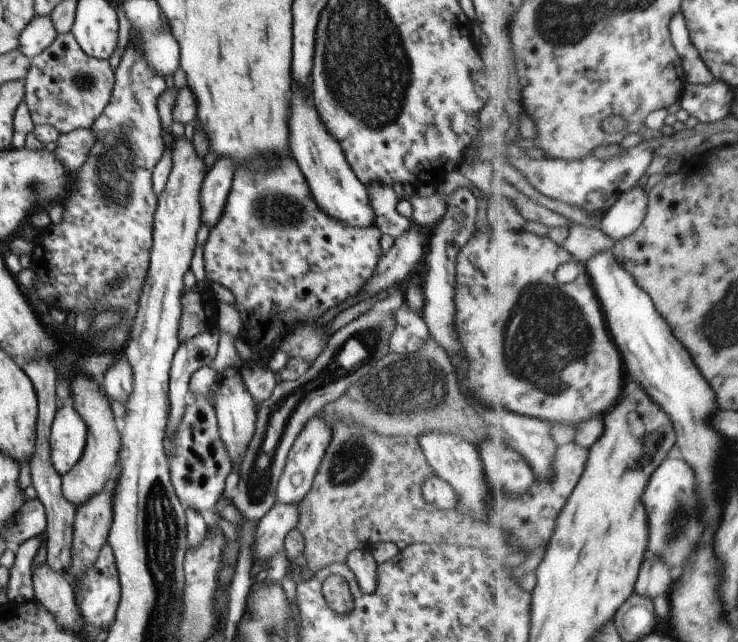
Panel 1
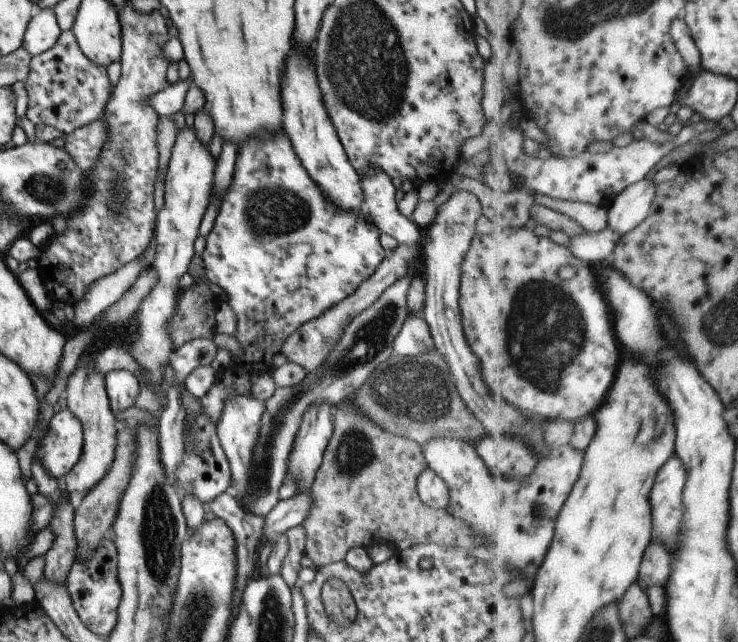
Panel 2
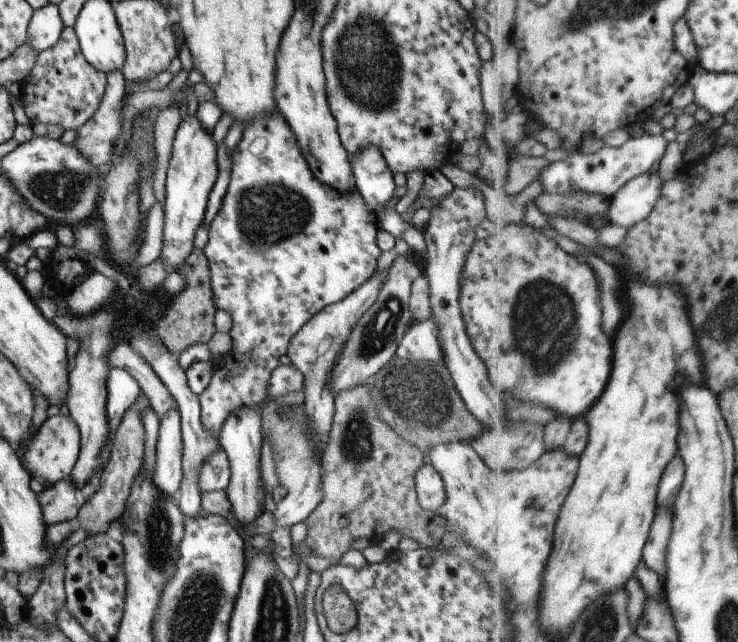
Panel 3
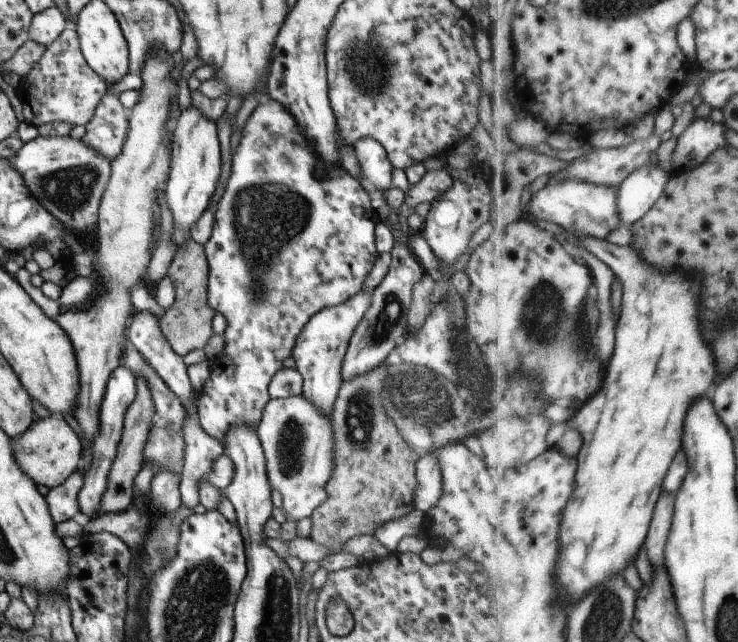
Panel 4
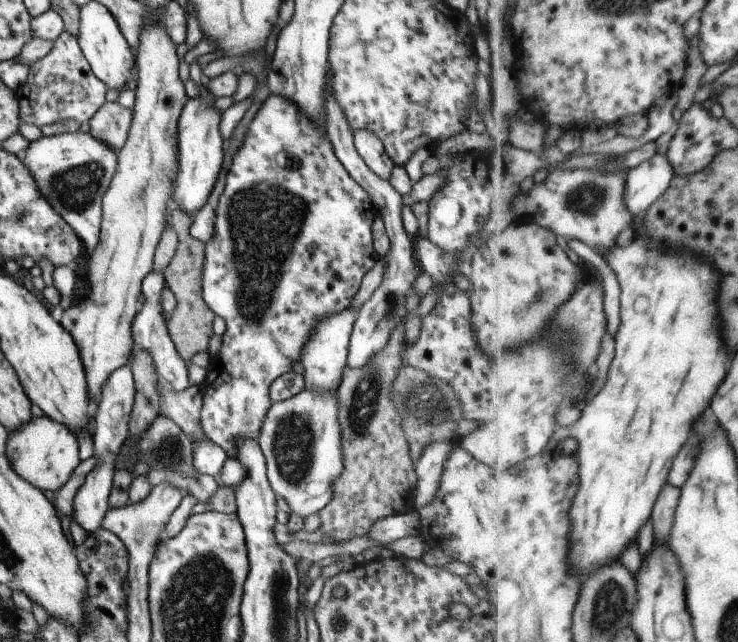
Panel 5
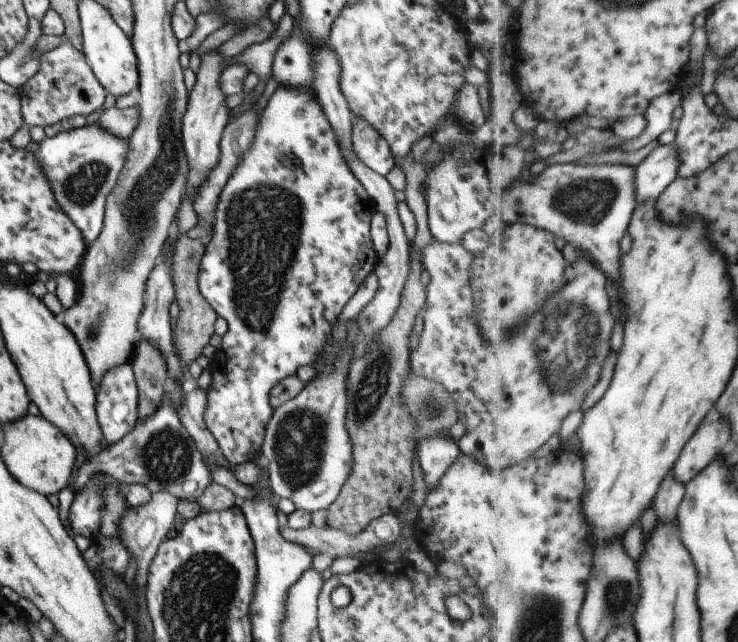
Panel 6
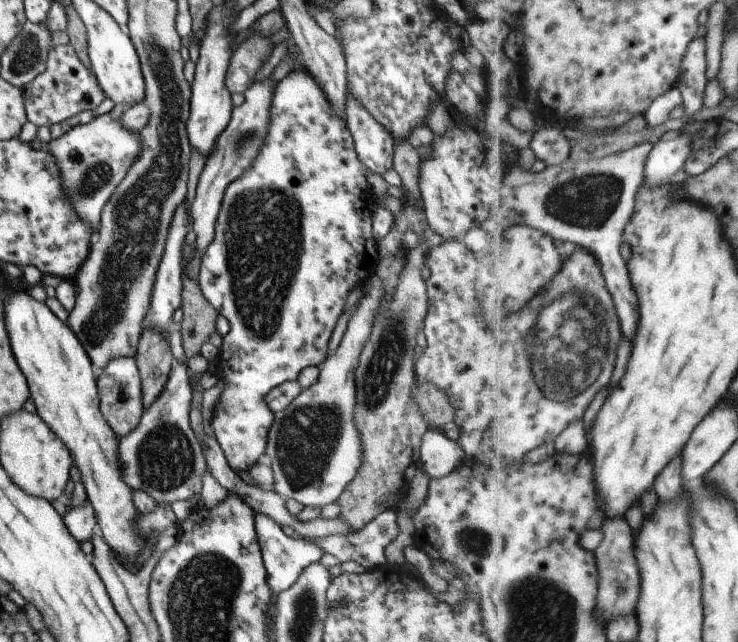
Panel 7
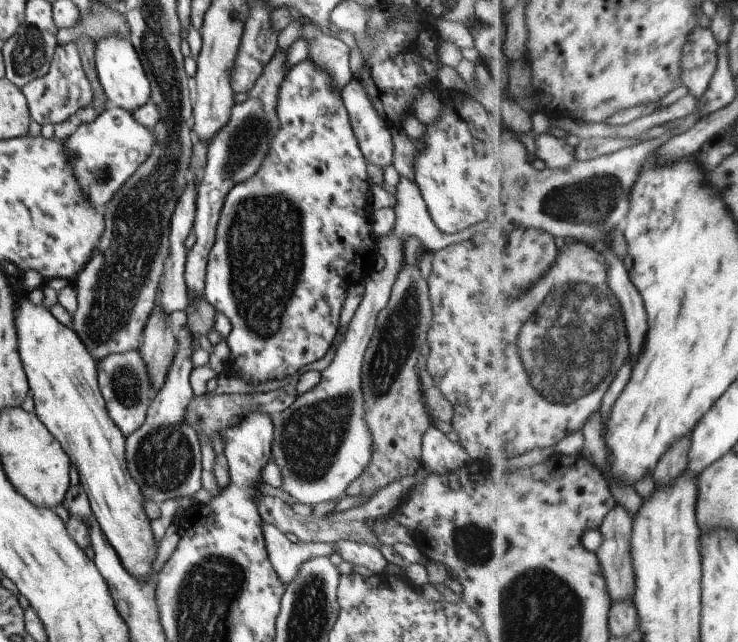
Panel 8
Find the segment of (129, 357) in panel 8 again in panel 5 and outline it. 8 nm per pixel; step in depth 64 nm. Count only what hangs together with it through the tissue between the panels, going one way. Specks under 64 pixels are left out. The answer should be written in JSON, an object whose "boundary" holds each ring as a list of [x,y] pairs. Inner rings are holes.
{"boundary":[[[128,365],[120,366],[109,374],[105,379],[105,384],[101,386],[97,402],[93,406],[93,428],[91,429],[92,439],[92,458],[94,466],[91,472],[87,474],[83,484],[74,494],[71,500],[70,519],[84,530],[86,534],[97,532],[99,524],[105,516],[108,509],[107,497],[112,485],[113,458],[117,454],[117,450],[121,448],[121,444],[129,434],[129,414],[135,400],[134,380],[131,369]]]}

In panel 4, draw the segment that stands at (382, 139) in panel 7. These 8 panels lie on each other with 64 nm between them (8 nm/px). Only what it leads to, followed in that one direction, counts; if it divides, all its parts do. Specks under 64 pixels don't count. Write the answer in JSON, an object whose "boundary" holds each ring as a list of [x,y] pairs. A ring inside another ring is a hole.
{"boundary":[[[366,137],[355,142],[353,150],[358,167],[358,176],[356,177],[358,184],[369,198],[381,197],[379,196],[380,193],[385,193],[391,188],[391,173],[393,170],[383,148],[373,138]]]}

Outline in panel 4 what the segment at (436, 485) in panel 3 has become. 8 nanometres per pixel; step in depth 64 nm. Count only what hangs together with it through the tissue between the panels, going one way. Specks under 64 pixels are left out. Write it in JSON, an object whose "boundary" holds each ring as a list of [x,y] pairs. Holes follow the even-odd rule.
{"boundary":[[[437,449],[418,458],[415,464],[414,509],[421,513],[433,509],[441,497],[442,487],[440,471],[436,464],[436,452]]]}

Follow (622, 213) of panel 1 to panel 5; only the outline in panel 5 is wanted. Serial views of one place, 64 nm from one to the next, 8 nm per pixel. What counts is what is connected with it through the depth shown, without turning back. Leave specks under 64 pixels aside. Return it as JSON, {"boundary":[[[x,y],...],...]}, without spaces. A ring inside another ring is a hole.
{"boundary":[[[658,152],[628,170],[625,202],[635,216],[647,212],[671,186],[677,172],[669,158]]]}

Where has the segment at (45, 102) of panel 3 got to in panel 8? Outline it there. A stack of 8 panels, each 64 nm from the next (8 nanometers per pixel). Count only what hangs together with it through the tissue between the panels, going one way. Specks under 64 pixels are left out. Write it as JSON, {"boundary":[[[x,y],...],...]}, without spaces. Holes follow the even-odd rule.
{"boundary":[[[74,42],[58,43],[50,58],[49,68],[45,76],[31,80],[19,89],[27,102],[30,120],[38,125],[56,125],[77,112],[93,100],[93,90],[89,86],[89,79],[85,78],[79,54]]]}

